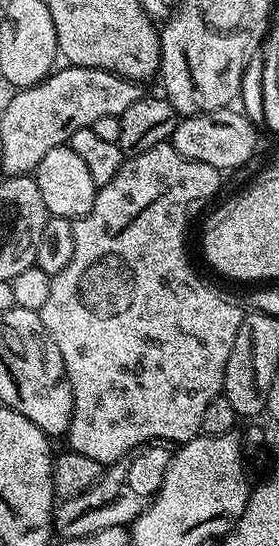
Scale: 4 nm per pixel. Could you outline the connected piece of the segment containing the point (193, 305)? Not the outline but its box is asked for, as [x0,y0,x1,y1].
[38,141,245,464]

